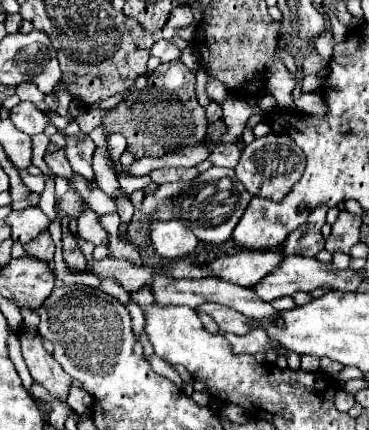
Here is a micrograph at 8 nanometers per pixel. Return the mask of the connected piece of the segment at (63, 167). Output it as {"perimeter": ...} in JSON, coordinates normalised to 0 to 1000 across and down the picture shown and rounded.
{"perimeter":[[[149,351],[149,356],[127,356],[122,360],[122,379],[138,393],[138,402],[149,402],[154,412],[176,412],[182,421],[192,421],[203,412],[203,398],[192,393],[176,351]]]}

